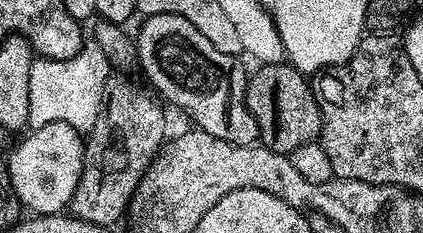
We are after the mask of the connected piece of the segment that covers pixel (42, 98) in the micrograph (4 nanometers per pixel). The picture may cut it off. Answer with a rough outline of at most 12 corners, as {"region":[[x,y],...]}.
{"region":[[94,43],[30,67],[30,115],[88,131],[111,66]]}

